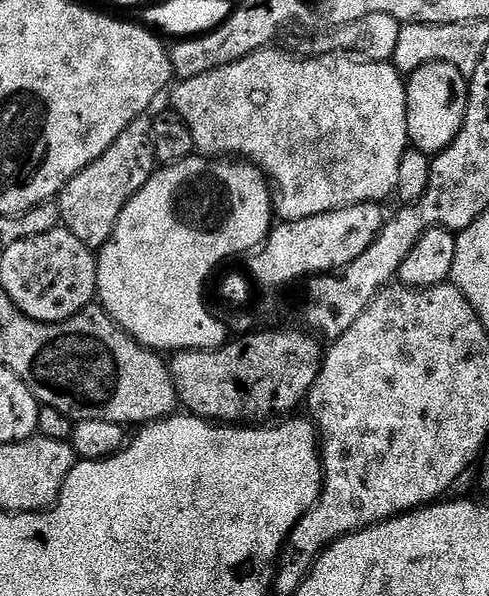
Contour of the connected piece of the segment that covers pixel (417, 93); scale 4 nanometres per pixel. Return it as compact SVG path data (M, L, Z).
M422 63L410 72L407 84L407 133L420 151L438 153L459 136L467 116L469 79L452 63Z

